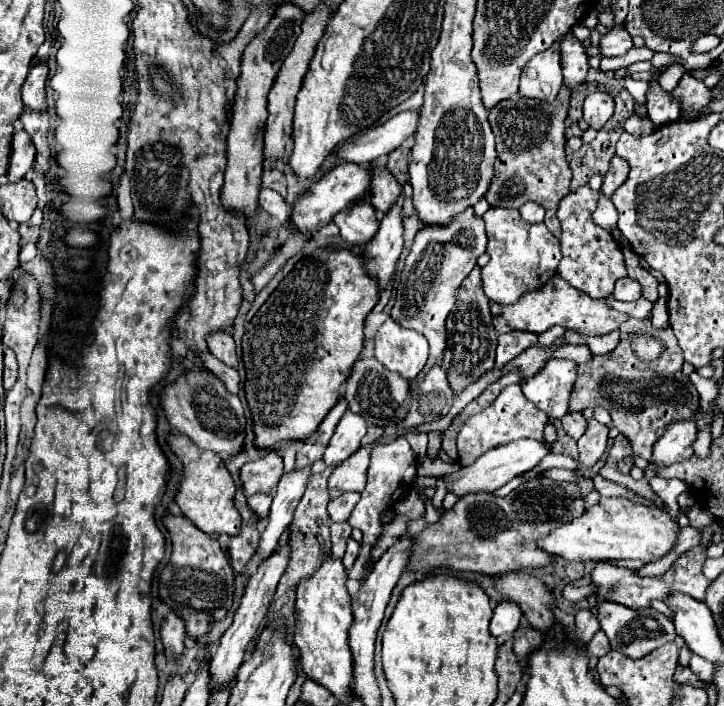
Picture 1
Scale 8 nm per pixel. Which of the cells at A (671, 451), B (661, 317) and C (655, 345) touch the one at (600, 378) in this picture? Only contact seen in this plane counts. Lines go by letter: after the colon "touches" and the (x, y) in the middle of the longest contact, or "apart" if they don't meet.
A: touches (664, 429)
B: touches (655, 327)
C: touches (653, 337)

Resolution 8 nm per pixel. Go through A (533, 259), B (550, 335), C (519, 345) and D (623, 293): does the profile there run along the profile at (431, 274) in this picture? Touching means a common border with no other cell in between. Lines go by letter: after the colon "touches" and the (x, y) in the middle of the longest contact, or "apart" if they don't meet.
A: touches (485, 234)
B: apart
C: apart
D: apart

